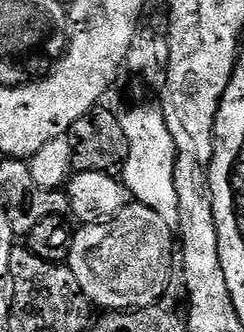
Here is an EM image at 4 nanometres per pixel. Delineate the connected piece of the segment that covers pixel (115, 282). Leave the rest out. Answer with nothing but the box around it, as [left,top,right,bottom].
[66,203,174,311]

